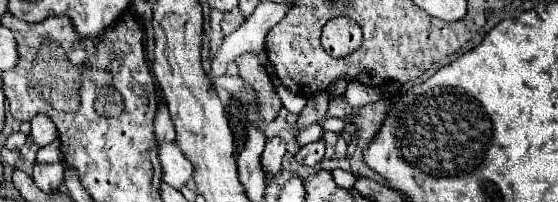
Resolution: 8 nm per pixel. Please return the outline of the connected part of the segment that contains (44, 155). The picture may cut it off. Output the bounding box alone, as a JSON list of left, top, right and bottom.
[37,140,63,162]

